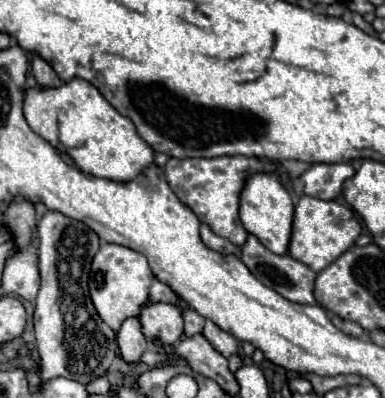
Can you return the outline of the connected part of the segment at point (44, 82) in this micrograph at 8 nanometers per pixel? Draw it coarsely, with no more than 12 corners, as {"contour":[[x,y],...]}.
{"contour":[[40,55],[32,57],[38,85],[58,87],[60,77]]}

